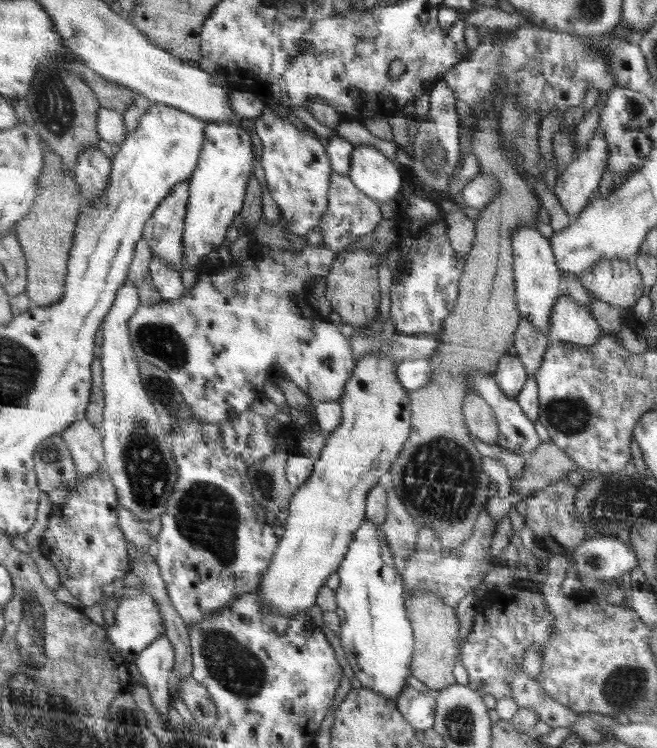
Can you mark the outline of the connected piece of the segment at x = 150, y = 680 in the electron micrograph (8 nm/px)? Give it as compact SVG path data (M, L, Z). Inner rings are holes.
M166 634L148 645L137 656L134 663L146 681L146 688L149 690L156 710L170 728L168 704L171 699L172 681L170 678L175 663L175 652Z

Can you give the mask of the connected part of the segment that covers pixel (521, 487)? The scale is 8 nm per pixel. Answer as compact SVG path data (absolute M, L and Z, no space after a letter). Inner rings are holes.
M552 441L541 442L538 448L526 457L522 475L510 479L512 493L518 493L526 500L532 494L547 489L549 485L557 481L568 480L569 474L575 471L580 471L579 466L559 446L556 446Z

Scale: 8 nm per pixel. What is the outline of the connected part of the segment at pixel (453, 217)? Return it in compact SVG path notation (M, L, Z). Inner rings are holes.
M455 199L453 210L444 217L452 248L463 257L473 247L476 231L475 222L465 215L460 206L461 203Z

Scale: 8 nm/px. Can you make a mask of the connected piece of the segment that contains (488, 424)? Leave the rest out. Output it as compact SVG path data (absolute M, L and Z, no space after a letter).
M472 391L467 394L462 409L472 434L486 444L496 445L494 440L499 438L498 419L491 405L481 395Z

